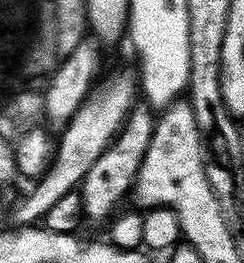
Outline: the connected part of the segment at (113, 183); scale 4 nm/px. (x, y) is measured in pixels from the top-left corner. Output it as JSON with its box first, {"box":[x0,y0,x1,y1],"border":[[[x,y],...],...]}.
{"box":[81,108,156,219],"border":[[[150,108],[139,109],[127,121],[127,127],[117,142],[98,161],[88,168],[81,182],[81,200],[86,218],[101,219],[122,199],[132,192],[139,168],[152,148],[151,136],[155,133],[156,114]]]}

